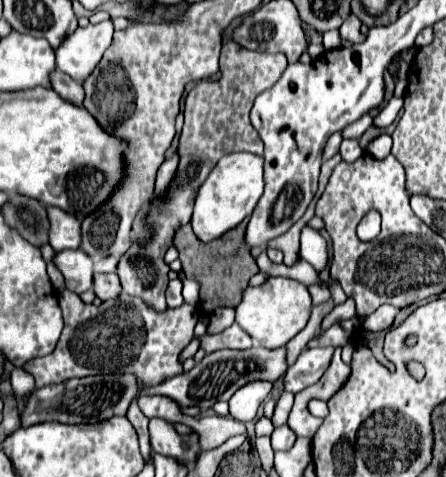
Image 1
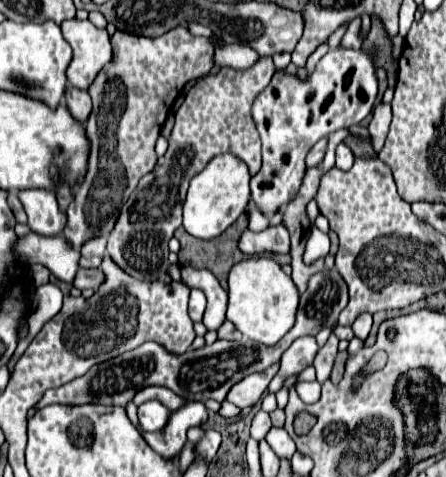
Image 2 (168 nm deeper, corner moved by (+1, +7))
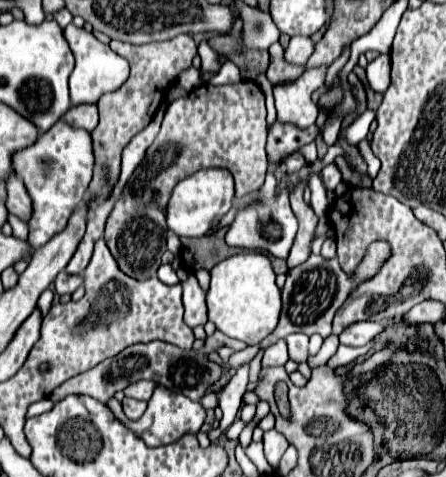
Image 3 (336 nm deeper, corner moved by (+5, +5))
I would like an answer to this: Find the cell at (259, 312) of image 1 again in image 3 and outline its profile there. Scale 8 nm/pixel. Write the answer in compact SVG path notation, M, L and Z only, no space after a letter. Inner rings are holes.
M239 253L223 259L211 271L207 289L207 315L219 331L225 335L245 341L247 345L259 345L279 321L281 313L281 291L275 285L275 273L269 259L259 253Z

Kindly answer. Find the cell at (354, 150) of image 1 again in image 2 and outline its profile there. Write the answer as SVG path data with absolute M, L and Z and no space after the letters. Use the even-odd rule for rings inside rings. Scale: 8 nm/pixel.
M339 143L339 147L337 147L337 167L341 169L341 171L349 171L351 169L351 165L353 165L353 151L345 145L345 143Z

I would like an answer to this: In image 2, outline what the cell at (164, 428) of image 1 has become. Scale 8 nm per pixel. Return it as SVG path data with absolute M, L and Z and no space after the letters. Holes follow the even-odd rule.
M147 401L139 405L139 421L143 431L155 433L163 429L163 425L167 425L167 417L169 417L169 409L163 407L159 401Z

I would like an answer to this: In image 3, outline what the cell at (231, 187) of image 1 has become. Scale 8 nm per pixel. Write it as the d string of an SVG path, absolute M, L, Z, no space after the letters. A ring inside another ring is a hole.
M201 169L175 185L167 203L167 227L179 237L203 237L231 209L233 177L225 169Z

